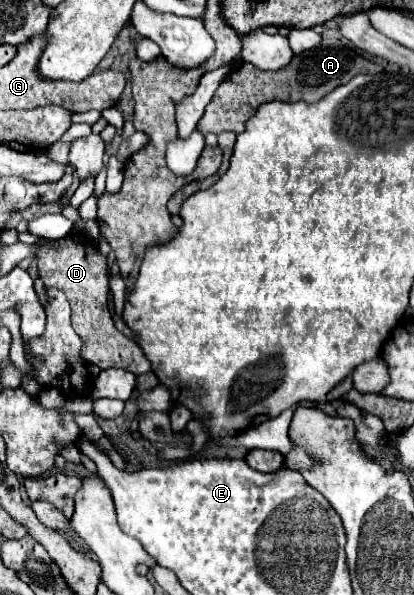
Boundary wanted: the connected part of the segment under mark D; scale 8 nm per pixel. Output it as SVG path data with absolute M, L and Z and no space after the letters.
M70 232L70 236L62 238L62 250L60 252L44 252L40 250L42 244L48 240L42 240L38 246L38 274L42 282L48 288L58 288L66 294L70 306L72 306L72 328L82 338L82 358L88 364L96 364L98 368L122 368L132 374L144 374L150 372L150 360L144 356L142 348L128 340L116 326L106 306L108 296L108 278L106 278L106 258L100 254L100 250L86 240L82 234Z

